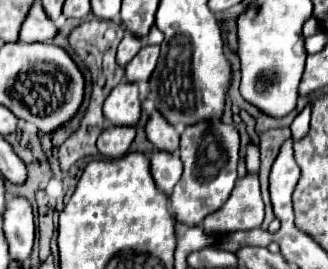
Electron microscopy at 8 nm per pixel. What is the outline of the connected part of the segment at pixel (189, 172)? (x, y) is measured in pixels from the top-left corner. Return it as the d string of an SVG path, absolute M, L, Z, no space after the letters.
M196 123L194 127L186 127L180 135L180 159L184 163L184 173L182 179L176 183L172 195L170 195L170 213L184 225L192 227L192 225L200 225L202 219L220 209L226 199L230 197L230 191L234 189L236 183L236 165L238 165L238 131L234 129L234 125L226 125L226 123Z

